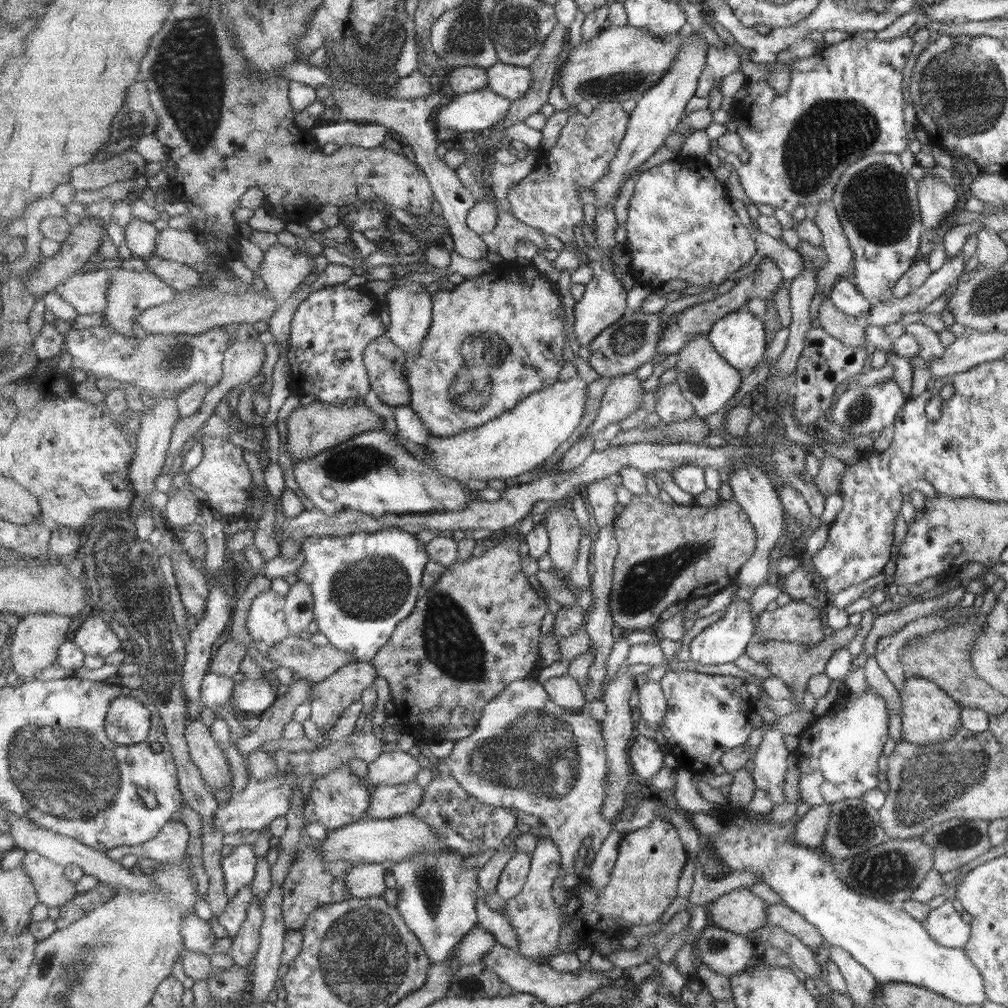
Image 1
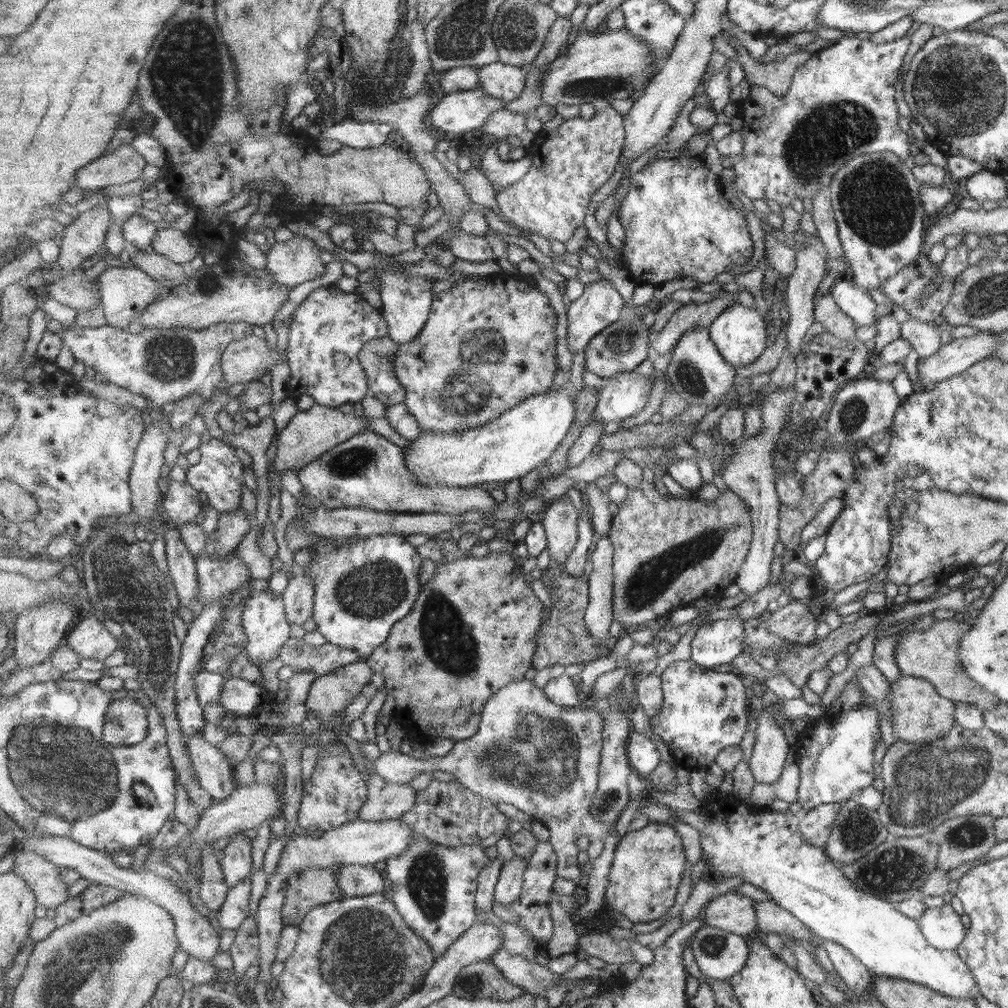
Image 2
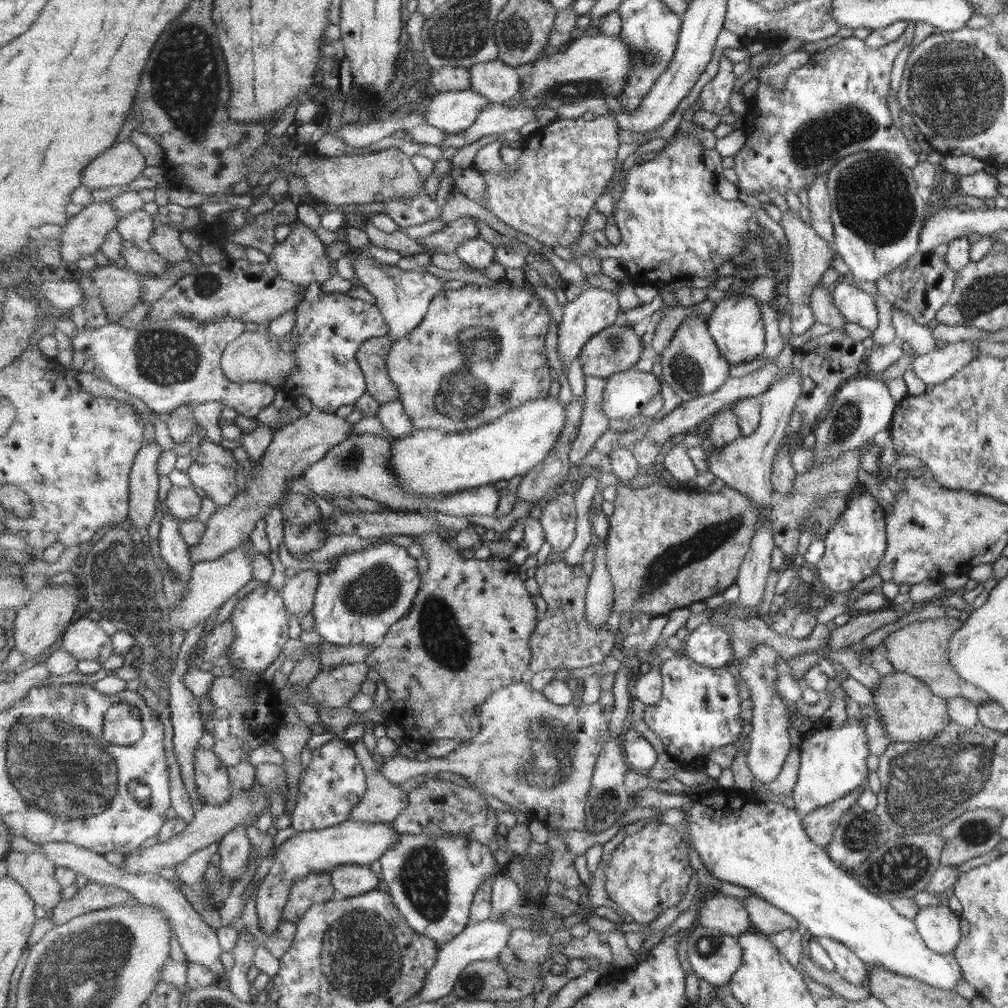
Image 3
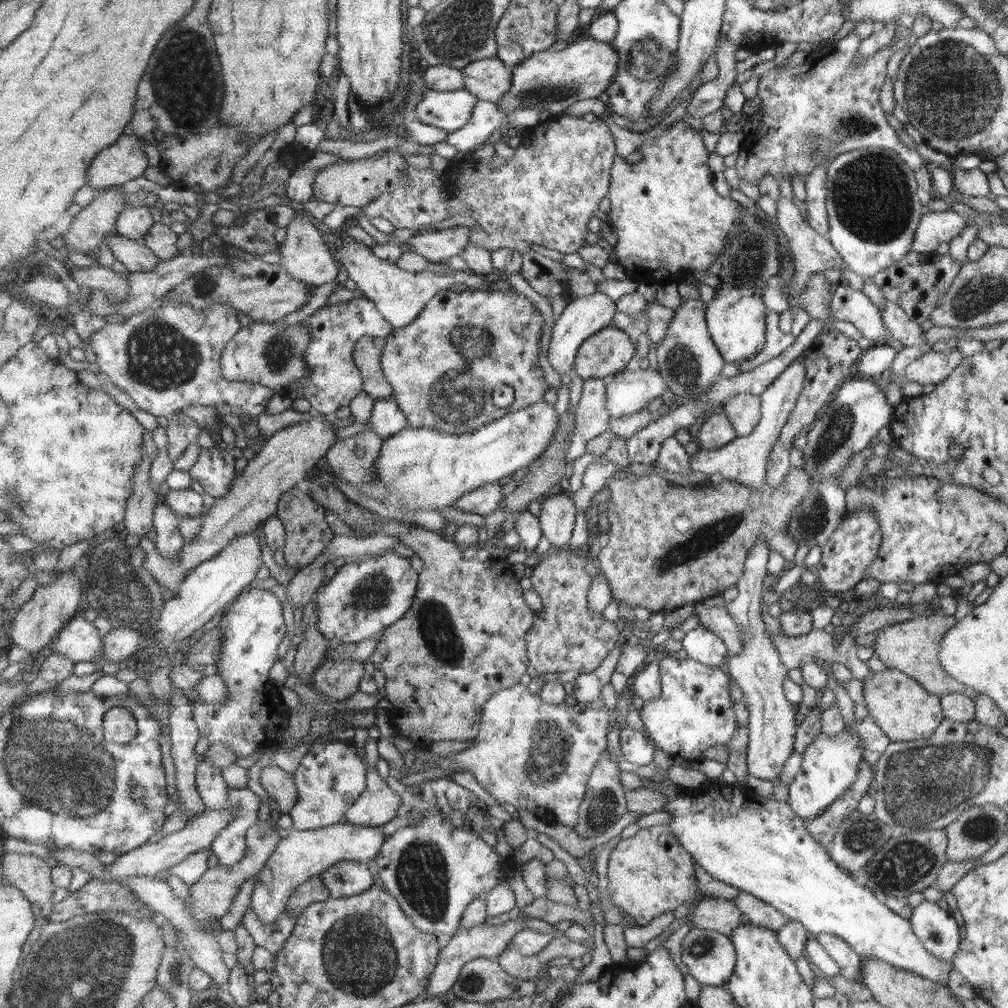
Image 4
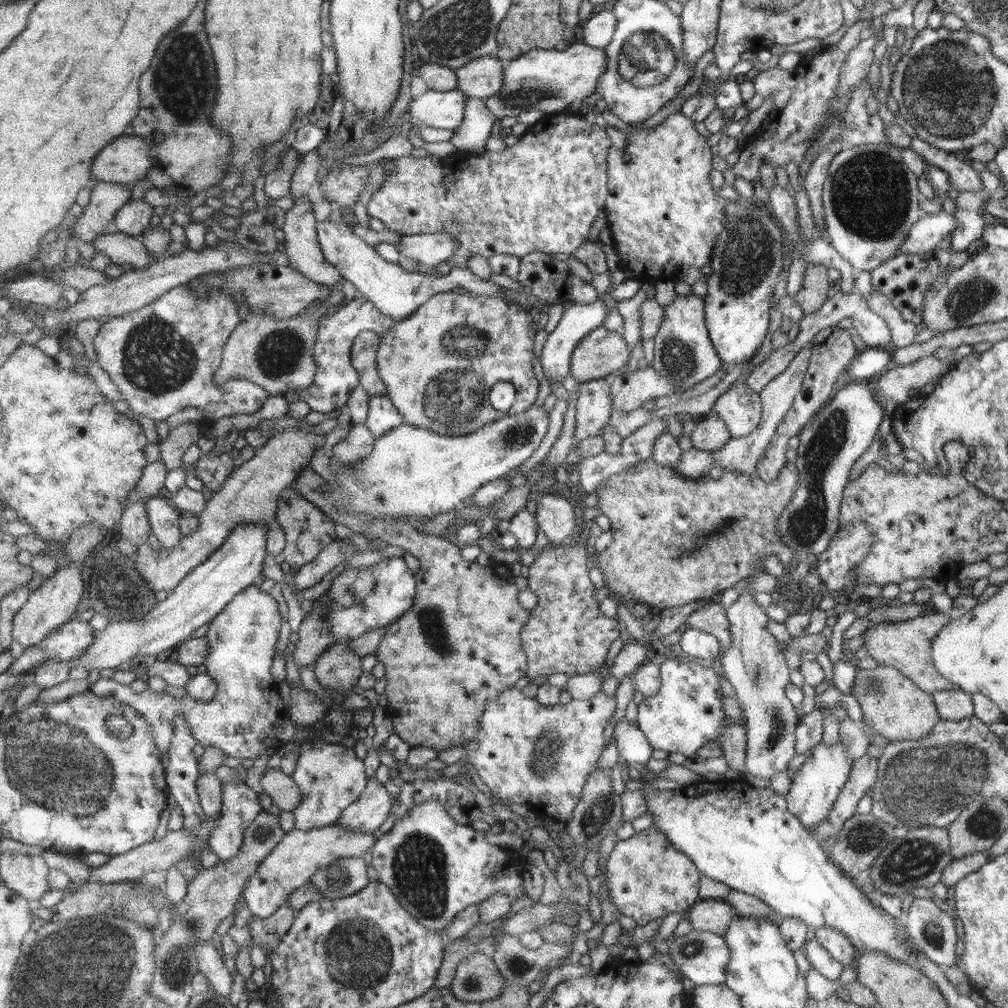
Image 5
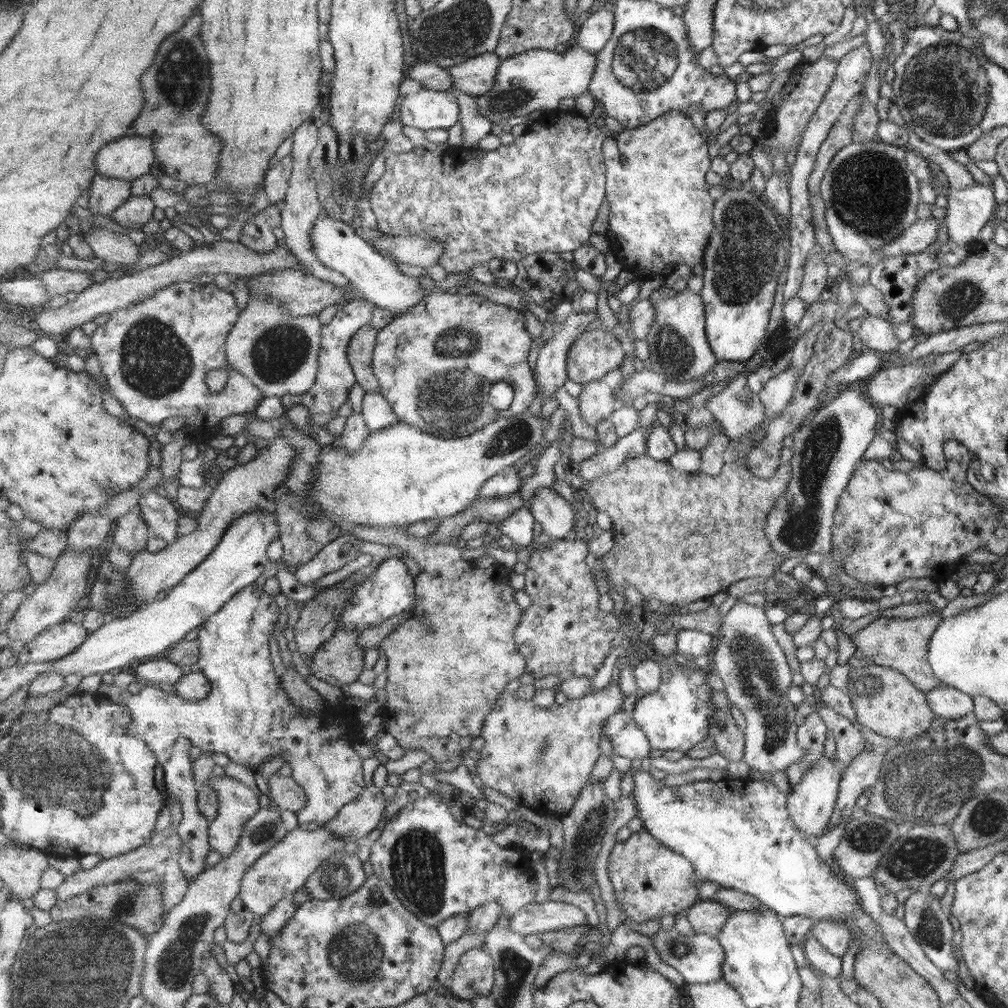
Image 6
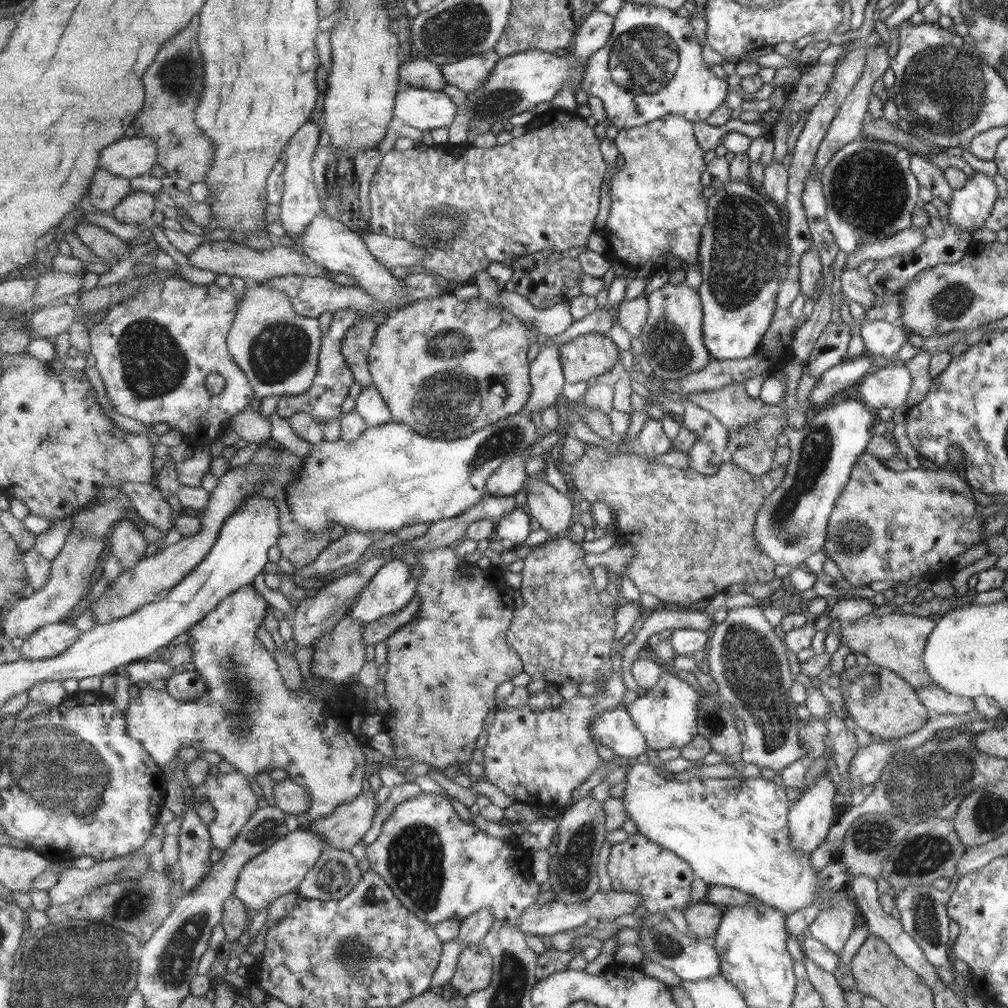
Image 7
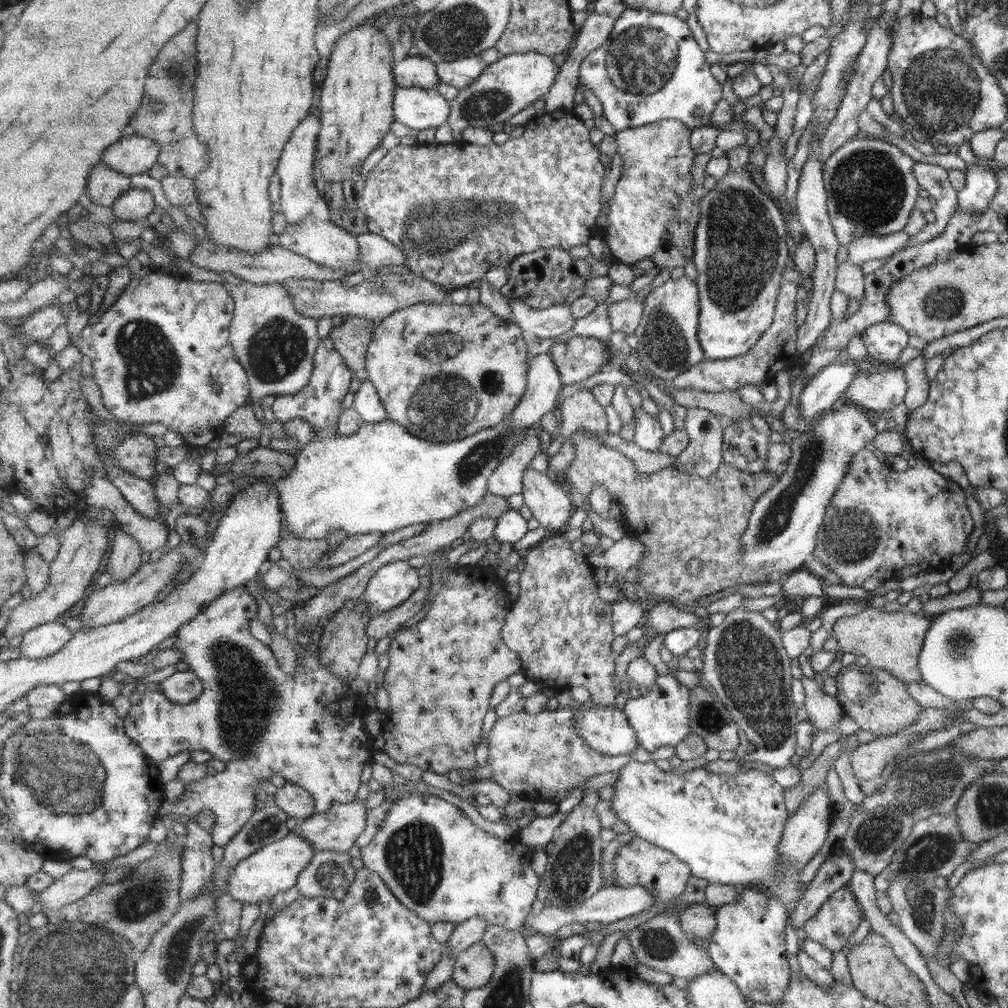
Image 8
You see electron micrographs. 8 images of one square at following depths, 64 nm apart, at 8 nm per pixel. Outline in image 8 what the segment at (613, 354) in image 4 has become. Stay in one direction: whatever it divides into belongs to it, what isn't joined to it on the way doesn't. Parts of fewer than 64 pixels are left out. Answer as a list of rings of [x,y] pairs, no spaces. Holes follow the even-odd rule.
[[[575,336],[569,342],[557,342],[549,351],[553,356],[564,385],[575,386],[612,363],[608,341]]]

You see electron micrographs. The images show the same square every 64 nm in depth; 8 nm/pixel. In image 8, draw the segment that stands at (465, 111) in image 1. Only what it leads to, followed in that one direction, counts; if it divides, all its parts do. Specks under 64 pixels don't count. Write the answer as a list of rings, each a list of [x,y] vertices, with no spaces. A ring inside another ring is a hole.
[[[398,87],[394,98],[394,120],[410,129],[445,126],[451,118],[451,103],[436,88]]]

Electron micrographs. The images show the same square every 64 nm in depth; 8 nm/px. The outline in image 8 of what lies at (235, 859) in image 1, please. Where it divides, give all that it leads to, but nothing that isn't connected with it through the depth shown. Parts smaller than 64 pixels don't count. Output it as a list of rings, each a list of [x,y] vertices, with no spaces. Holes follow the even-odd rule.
[[[247,586],[225,590],[223,596],[211,602],[211,606],[203,608],[199,616],[195,616],[179,630],[178,640],[173,644],[173,647],[183,651],[185,655],[183,662],[189,665],[189,670],[202,678],[203,694],[197,700],[189,702],[189,705],[181,705],[171,702],[160,690],[152,692],[145,689],[143,697],[135,705],[130,706],[124,718],[127,734],[139,742],[155,763],[163,762],[169,756],[177,756],[185,750],[205,750],[226,764],[225,770],[186,785],[185,794],[177,804],[171,804],[166,800],[158,815],[159,819],[173,813],[194,818],[203,810],[213,811],[216,821],[212,828],[212,840],[215,845],[222,848],[232,842],[256,813],[254,804],[257,790],[261,789],[261,783],[270,780],[273,774],[281,774],[286,781],[310,791],[316,802],[315,813],[321,814],[329,812],[339,803],[355,801],[363,784],[361,774],[365,770],[365,764],[370,762],[370,754],[376,750],[374,738],[367,734],[365,726],[345,726],[363,722],[363,718],[359,716],[365,716],[365,709],[359,712],[343,710],[357,706],[357,696],[351,694],[348,682],[343,682],[331,670],[321,666],[318,636],[312,639],[306,653],[298,656],[297,672],[289,676],[279,668],[269,646],[253,638],[247,621],[250,617],[255,617],[256,612],[259,612],[259,602],[253,598]]]

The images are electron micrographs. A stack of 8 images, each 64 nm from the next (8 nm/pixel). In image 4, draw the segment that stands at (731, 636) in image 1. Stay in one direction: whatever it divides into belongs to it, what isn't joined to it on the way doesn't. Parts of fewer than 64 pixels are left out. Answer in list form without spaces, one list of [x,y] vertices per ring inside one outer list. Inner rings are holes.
[[[703,623],[689,631],[682,641],[683,656],[702,662],[705,666],[722,667],[727,658],[727,648],[721,638],[708,631]]]

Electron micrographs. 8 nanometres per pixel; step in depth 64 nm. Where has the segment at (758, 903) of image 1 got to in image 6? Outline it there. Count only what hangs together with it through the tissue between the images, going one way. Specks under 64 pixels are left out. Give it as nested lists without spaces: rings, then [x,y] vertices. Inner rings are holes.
[[[699,901],[689,909],[687,920],[695,933],[717,936],[733,910],[715,901]]]

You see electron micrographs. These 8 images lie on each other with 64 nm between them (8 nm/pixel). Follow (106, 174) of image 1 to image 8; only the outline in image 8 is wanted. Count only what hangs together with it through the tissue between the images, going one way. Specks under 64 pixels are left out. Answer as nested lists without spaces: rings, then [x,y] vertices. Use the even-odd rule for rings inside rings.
[[[137,134],[123,136],[105,152],[102,162],[113,171],[125,176],[135,176],[149,172],[158,163],[159,143],[152,138]]]

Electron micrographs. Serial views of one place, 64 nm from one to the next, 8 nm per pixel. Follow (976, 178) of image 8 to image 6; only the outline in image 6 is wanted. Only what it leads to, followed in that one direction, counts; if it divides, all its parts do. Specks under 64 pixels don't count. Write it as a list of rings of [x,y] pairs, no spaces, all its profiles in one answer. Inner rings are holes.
[[[973,182],[971,186],[963,190],[950,190],[946,196],[947,205],[943,224],[947,227],[948,238],[957,246],[971,245],[975,243],[979,230],[990,220],[993,212],[993,192],[992,186],[985,186],[981,182]]]

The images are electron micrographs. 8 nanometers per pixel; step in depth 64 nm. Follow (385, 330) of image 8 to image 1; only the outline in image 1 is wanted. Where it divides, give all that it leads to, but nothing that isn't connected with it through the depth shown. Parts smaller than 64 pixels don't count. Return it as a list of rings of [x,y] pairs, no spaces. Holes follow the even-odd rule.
[[[515,260],[497,264],[492,270],[482,273],[478,277],[465,279],[462,283],[455,285],[452,290],[439,289],[432,294],[433,324],[429,328],[425,342],[423,342],[422,352],[419,355],[408,354],[405,367],[408,371],[408,382],[412,391],[411,407],[422,416],[422,420],[435,437],[453,437],[467,430],[478,429],[487,425],[490,421],[495,421],[495,418],[515,409],[521,401],[530,397],[531,394],[558,382],[558,378],[563,372],[563,366],[565,366],[565,344],[567,344],[565,328],[567,328],[567,321],[565,322],[563,298],[553,283],[554,281],[549,280],[545,274],[541,274],[533,264],[522,266]]]

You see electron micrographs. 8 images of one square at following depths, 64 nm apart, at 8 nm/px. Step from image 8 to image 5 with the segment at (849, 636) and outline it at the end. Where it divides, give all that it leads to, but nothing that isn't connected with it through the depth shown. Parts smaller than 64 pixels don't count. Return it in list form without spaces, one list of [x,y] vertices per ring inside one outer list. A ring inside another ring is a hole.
[[[929,610],[925,615],[917,615],[909,620],[899,622],[881,622],[877,626],[866,628],[863,647],[866,654],[877,661],[877,664],[898,670],[903,676],[911,679],[919,690],[932,694],[937,690],[955,690],[957,685],[939,674],[931,661],[932,643],[939,630],[949,624],[947,614]]]

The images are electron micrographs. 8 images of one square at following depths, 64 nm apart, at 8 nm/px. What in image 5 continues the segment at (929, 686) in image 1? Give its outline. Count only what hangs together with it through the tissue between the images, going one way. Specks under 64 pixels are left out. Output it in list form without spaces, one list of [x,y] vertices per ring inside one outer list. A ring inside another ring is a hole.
[[[888,666],[854,670],[849,694],[853,694],[861,707],[861,720],[889,742],[925,738],[940,721],[931,694],[919,690],[911,679]]]

